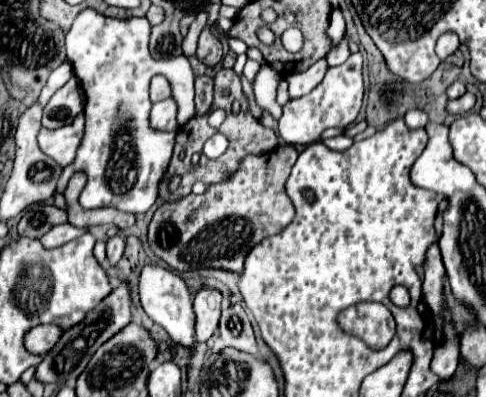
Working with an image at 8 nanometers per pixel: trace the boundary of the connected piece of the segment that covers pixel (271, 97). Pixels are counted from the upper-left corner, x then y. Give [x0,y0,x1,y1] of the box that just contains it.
[254,63,284,119]

